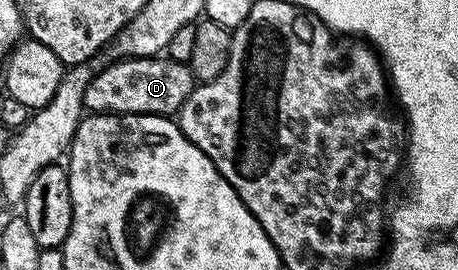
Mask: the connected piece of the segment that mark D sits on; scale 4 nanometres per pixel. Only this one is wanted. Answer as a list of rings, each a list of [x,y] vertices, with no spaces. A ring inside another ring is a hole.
[[[168,56],[131,57],[110,63],[91,79],[85,89],[85,108],[90,114],[119,113],[136,115],[156,113],[158,117],[180,114],[183,103],[195,88],[193,72],[184,61],[171,61]]]

